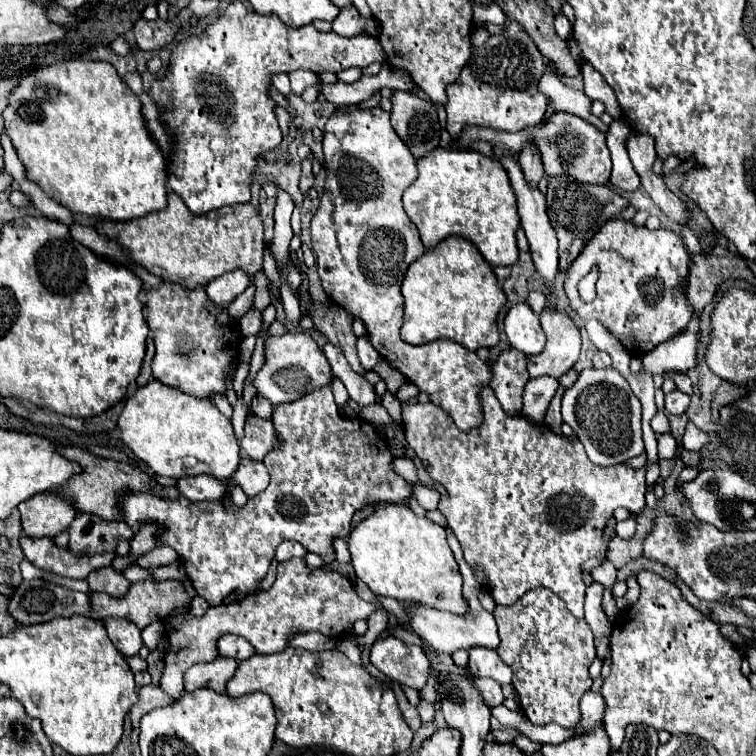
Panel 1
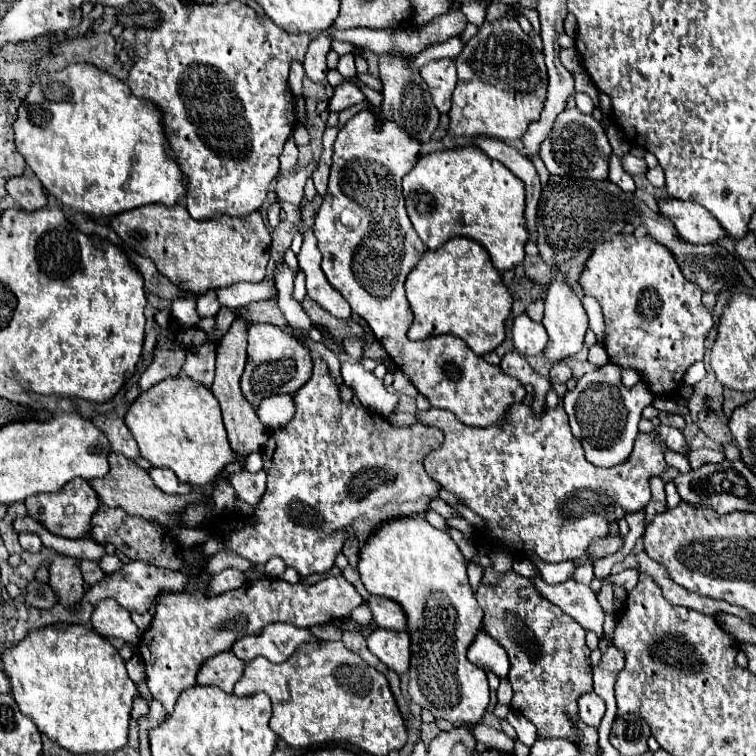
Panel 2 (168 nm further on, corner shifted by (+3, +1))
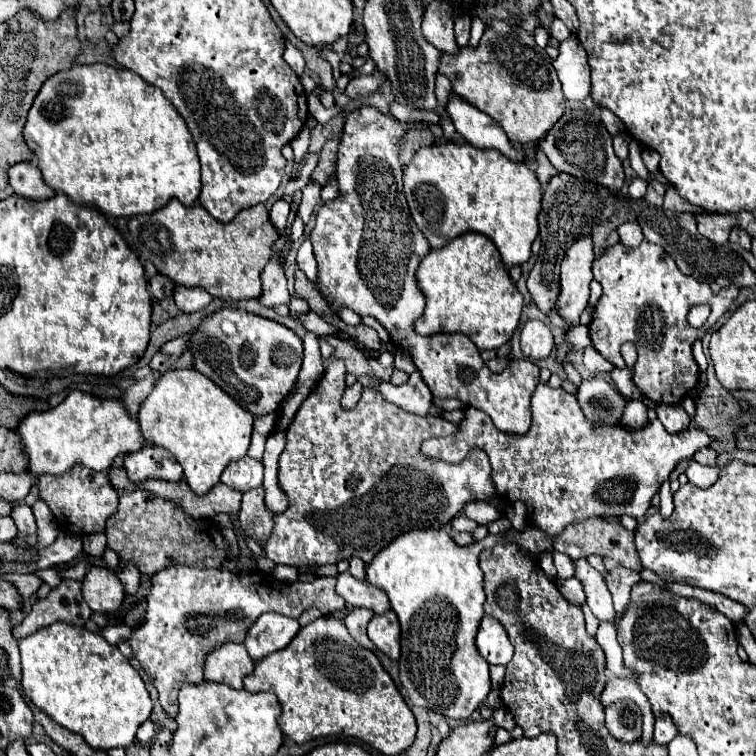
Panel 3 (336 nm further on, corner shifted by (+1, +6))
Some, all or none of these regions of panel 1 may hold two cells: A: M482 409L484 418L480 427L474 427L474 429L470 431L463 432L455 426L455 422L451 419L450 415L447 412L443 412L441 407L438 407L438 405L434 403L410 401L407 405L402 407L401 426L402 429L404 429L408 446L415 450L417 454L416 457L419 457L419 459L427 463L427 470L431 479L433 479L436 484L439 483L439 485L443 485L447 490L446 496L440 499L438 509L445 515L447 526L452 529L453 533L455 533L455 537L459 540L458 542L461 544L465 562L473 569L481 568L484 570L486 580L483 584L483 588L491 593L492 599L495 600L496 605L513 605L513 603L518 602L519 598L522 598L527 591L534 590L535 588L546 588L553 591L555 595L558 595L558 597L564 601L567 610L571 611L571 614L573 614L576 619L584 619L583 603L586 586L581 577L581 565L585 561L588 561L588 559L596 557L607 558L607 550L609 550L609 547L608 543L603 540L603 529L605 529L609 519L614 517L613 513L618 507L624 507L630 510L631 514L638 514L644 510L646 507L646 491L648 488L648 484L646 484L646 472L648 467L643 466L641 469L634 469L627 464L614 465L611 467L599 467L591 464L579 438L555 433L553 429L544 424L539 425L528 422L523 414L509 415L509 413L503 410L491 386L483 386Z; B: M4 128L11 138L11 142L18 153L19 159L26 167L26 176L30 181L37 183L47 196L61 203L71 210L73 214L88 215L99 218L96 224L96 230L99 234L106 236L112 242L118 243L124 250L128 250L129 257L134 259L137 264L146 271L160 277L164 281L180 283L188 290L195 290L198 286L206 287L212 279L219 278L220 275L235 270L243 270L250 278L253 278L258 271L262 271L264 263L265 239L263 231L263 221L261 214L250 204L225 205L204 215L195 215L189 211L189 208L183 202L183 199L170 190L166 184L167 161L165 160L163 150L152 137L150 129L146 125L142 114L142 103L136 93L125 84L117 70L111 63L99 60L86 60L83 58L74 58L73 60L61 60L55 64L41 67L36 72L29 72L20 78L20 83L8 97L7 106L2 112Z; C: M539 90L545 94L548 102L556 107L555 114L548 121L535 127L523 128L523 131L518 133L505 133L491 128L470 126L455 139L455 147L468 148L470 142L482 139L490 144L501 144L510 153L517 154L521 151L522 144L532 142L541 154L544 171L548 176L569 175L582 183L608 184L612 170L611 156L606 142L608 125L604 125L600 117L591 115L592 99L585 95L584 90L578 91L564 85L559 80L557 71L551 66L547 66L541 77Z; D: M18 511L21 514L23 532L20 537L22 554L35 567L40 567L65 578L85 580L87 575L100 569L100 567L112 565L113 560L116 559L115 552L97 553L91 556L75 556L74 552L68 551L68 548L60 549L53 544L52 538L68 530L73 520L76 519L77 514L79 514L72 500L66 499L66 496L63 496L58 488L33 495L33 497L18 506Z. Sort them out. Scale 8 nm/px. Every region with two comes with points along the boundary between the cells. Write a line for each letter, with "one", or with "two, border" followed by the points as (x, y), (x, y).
A: one
B: two, border (169, 189), (167, 191), (167, 203), (160, 210), (128, 220), (99, 219)
C: two, border (556, 112), (564, 110), (576, 114), (580, 118), (584, 118), (592, 123), (605, 134)
D: two, border (23, 533), (34, 537), (49, 536), (51, 538)

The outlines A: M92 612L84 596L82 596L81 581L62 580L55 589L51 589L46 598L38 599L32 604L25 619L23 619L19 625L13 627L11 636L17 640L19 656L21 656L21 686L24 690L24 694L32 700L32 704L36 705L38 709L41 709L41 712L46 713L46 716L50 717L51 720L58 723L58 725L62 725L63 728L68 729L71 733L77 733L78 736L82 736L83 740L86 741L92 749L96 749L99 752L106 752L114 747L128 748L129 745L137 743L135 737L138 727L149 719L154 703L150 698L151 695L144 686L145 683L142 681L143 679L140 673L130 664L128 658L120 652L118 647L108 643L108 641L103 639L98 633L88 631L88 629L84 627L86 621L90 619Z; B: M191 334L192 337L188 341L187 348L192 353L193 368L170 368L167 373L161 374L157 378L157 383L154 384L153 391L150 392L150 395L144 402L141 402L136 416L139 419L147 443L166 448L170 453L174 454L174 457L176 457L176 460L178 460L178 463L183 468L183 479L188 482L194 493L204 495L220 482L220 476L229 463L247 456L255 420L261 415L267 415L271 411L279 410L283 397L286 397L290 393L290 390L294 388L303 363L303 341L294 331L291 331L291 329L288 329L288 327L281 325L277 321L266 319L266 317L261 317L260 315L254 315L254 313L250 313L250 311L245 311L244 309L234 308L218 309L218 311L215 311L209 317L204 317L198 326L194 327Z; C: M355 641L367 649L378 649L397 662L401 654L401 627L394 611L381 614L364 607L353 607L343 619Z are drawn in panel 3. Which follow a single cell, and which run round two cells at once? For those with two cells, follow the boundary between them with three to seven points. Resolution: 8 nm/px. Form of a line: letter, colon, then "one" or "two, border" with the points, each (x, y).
A: two, border (83, 627), (57, 621), (17, 640)
B: two, border (193, 368), (220, 386), (255, 419)
C: two, border (375, 614), (367, 622), (366, 634), (376, 648)

